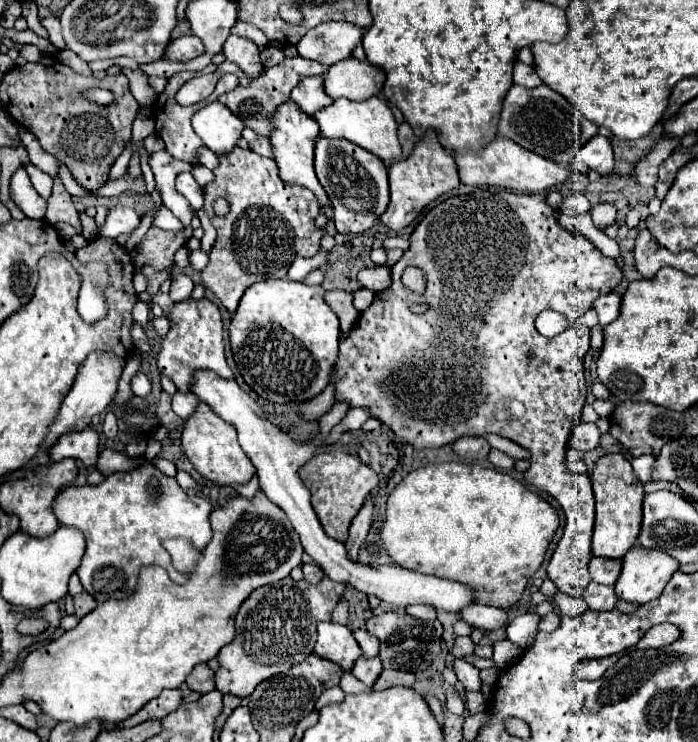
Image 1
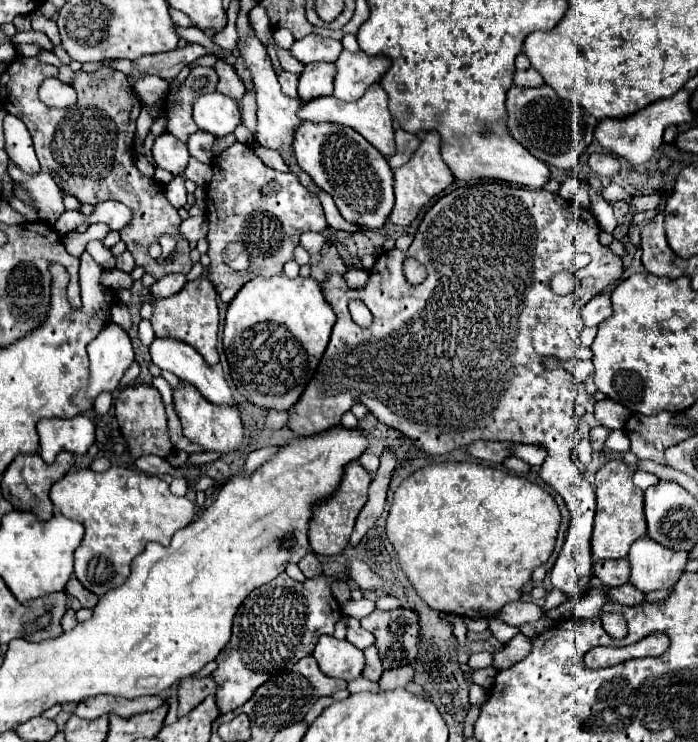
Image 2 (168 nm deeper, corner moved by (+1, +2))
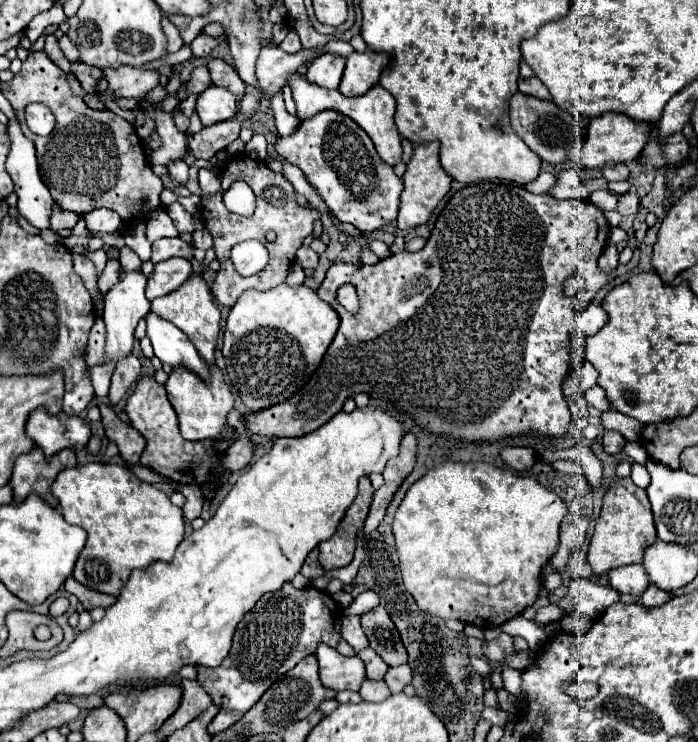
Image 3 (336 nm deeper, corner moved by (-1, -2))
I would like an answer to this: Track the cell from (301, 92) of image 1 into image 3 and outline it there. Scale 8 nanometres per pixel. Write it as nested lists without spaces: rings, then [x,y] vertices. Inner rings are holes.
[[[319,56],[311,62],[305,78],[311,84],[329,88],[329,90],[337,90],[341,76],[343,76],[343,68],[345,68],[345,58],[341,56]]]

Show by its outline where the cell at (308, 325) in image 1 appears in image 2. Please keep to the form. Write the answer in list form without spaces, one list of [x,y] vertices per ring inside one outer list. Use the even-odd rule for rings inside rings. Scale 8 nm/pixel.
[[[283,274],[269,280],[253,278],[249,280],[233,298],[225,318],[223,350],[229,362],[231,378],[235,388],[247,398],[249,404],[267,410],[289,410],[313,378],[317,364],[329,344],[331,328],[335,324],[335,314],[323,298],[319,282],[313,278],[287,278]]]

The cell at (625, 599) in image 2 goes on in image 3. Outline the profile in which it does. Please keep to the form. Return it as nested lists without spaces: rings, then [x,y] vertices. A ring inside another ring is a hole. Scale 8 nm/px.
[[[651,584],[651,586],[641,594],[641,600],[639,600],[639,602],[641,602],[643,606],[651,608],[651,606],[661,606],[661,604],[665,604],[669,598],[671,598],[671,596],[669,596],[667,592],[663,592],[663,590],[659,590],[657,586]]]

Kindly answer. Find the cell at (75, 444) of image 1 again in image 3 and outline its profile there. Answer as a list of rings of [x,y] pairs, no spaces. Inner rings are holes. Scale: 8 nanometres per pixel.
[[[43,408],[31,412],[25,428],[27,436],[43,450],[47,460],[59,450],[83,450],[91,438],[89,422],[79,416],[49,416]]]

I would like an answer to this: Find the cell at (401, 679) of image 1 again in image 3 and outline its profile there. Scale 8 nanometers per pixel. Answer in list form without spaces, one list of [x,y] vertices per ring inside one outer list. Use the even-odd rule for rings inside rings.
[[[407,664],[389,668],[385,674],[385,682],[391,692],[401,692],[403,686],[407,686],[411,682],[411,668]]]

